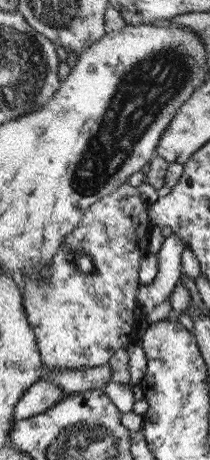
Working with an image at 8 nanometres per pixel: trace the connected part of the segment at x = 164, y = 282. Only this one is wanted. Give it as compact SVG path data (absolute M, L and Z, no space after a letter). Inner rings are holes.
M170 235L163 239L159 250L155 253L158 271L149 285L139 285L137 288L137 305L144 311L165 301L172 294L174 286L180 283L180 254L186 249L186 244L177 236Z

